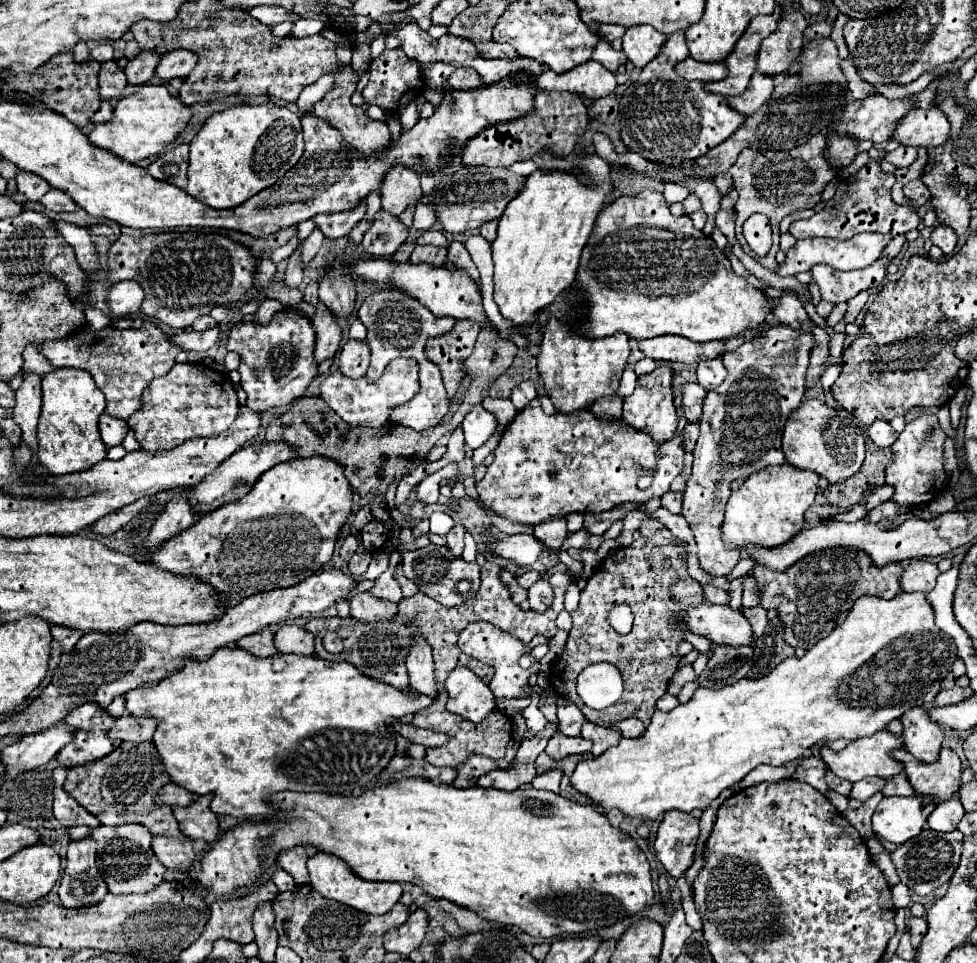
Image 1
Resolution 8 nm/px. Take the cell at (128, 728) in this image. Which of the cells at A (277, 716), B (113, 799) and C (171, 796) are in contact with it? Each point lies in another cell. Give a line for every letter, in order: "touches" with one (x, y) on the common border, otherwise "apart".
A: touches (146, 715)
B: touches (136, 741)
C: apart

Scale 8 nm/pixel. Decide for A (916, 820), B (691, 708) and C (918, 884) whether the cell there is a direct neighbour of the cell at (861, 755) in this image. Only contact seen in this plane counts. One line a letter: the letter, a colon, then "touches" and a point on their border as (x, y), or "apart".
A: apart
B: touches (868, 735)
C: apart

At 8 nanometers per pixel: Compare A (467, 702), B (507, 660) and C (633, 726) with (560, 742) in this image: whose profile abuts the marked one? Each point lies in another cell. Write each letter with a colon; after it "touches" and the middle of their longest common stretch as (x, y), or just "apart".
A: apart
B: apart
C: apart

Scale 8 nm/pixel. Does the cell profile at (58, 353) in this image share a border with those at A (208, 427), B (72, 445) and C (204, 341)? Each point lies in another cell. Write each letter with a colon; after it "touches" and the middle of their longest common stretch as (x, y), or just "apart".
A: touches (147, 387)
B: touches (92, 379)
C: touches (174, 341)

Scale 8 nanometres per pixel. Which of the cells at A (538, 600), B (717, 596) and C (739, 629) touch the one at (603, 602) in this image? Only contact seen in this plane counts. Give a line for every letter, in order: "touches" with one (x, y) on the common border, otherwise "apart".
A: apart
B: touches (703, 593)
C: touches (687, 607)

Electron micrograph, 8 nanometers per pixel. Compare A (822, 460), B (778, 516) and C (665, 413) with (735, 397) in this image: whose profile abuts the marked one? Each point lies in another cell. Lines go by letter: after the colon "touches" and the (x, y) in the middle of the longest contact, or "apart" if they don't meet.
A: touches (783, 429)
B: touches (721, 527)
C: apart

